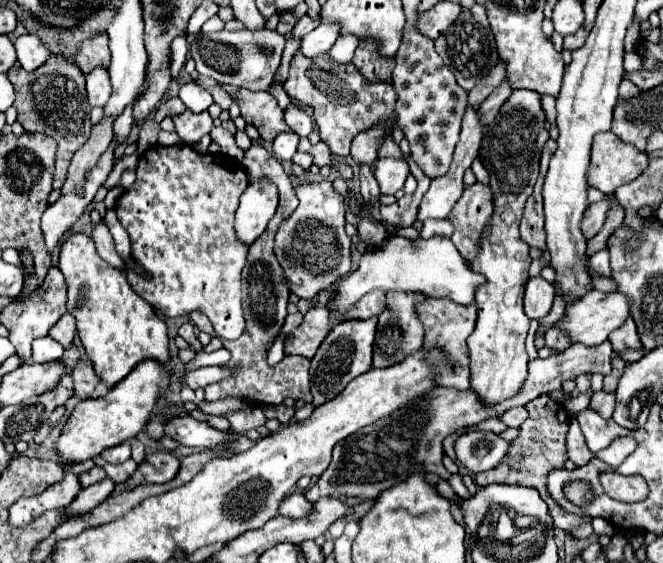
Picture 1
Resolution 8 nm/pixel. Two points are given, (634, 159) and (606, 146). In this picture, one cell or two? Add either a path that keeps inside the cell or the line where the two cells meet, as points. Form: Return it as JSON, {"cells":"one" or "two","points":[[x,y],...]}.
{"cells":"one","points":[[618,155]]}

